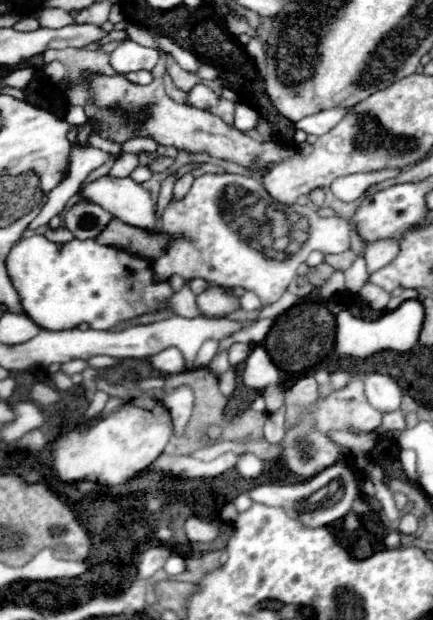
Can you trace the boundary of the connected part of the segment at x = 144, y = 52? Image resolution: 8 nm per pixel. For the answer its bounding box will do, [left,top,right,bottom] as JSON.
[110,40,158,74]

